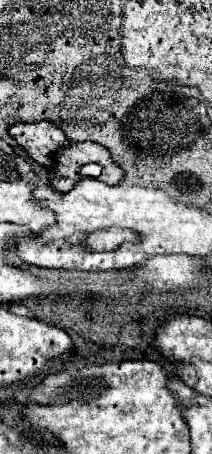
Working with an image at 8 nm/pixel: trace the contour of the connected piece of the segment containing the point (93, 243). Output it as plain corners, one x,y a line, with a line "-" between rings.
96,231
88,239
88,249
90,251
112,251
118,247
118,243
124,243
126,239
134,239
128,231

